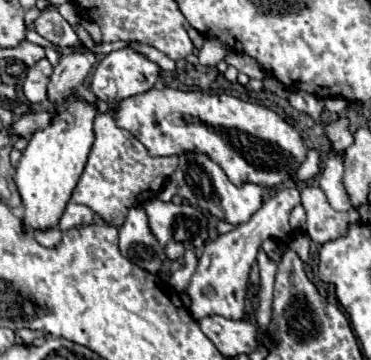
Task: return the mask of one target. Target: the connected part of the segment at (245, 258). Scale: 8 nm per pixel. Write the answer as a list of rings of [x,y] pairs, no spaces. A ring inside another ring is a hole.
[[[296,187],[280,189],[276,195],[272,195],[258,213],[246,225],[238,225],[234,231],[226,235],[218,235],[210,243],[206,243],[202,255],[198,257],[196,271],[190,279],[190,285],[182,291],[190,297],[190,313],[196,320],[209,315],[222,315],[226,319],[246,319],[244,317],[244,291],[248,285],[248,273],[252,263],[256,261],[258,245],[266,237],[272,237],[272,233],[280,233],[280,239],[290,233],[288,215],[290,211],[300,203],[300,193]]]

